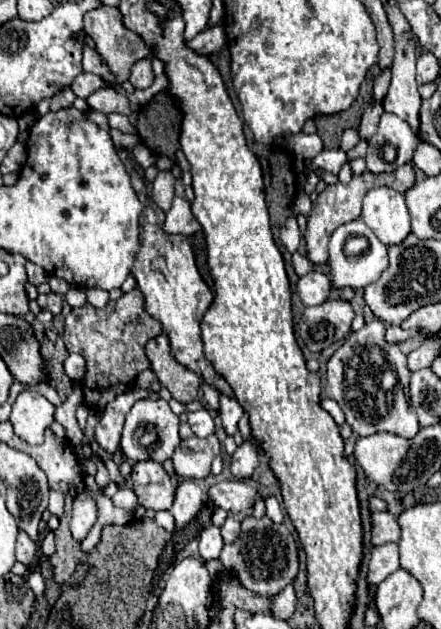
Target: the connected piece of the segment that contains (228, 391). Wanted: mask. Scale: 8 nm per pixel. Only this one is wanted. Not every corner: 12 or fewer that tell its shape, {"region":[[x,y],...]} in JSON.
{"region":[[132,150],[118,156],[144,210],[132,266],[146,312],[172,356],[218,392],[228,382],[204,356],[212,304],[186,236],[164,230]]}

